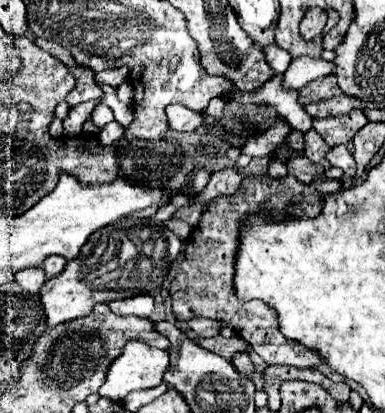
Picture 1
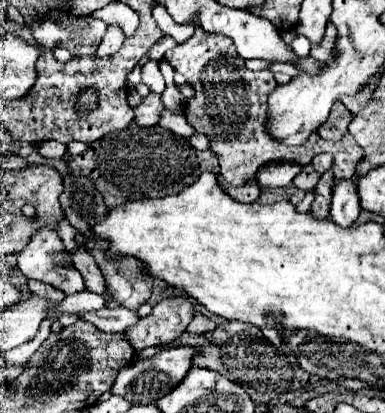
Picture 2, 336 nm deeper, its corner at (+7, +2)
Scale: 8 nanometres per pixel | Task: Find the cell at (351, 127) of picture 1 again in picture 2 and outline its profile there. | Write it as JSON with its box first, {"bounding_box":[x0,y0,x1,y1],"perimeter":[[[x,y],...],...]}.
{"bounding_box":[318,102,352,142],"perimeter":[[[336,102],[336,106],[332,106],[332,110],[330,110],[328,120],[318,128],[320,138],[332,140],[332,142],[342,140],[344,134],[348,132],[350,120],[352,120],[352,112],[342,102]]]}

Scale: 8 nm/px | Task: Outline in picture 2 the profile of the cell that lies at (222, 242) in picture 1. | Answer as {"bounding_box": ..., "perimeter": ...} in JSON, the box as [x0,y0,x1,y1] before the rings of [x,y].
{"bounding_box":[124,298,194,352],"perimeter":[[[166,298],[152,308],[152,314],[140,318],[136,326],[124,332],[130,346],[140,352],[148,346],[164,346],[176,340],[194,316],[194,306],[188,298]]]}

